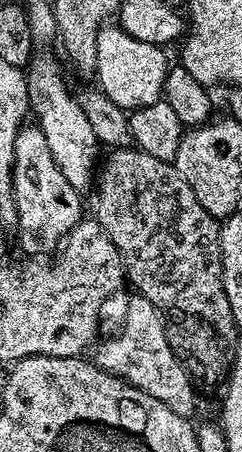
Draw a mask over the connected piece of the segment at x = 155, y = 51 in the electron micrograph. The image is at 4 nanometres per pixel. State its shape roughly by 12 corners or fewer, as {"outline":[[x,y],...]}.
{"outline":[[98,34],[99,91],[125,110],[164,95],[163,47]]}

